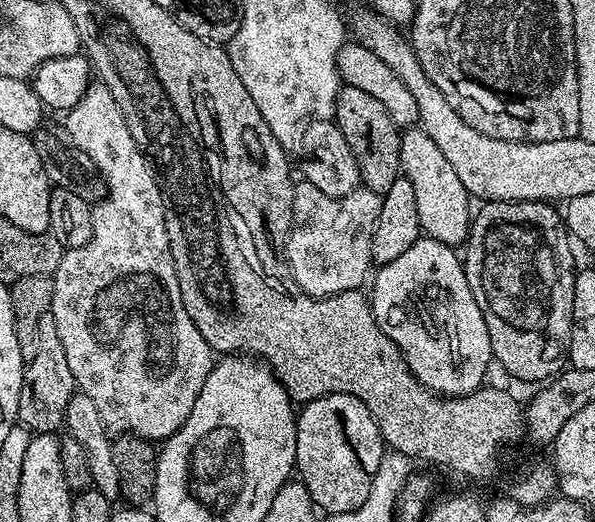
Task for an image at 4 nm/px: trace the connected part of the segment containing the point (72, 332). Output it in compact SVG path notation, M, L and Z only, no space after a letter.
M93 83L72 109L66 110L67 137L76 150L80 149L93 164L99 168L103 181L107 184L107 198L100 205L96 204L91 210L93 215L93 235L85 247L66 250L53 274L53 299L50 312L57 323L57 331L61 334L61 343L65 346L65 355L69 359L69 371L73 371L76 386L97 406L104 427L112 434L122 435L132 433L134 437L143 437L152 443L162 443L172 437L183 426L185 419L189 419L189 411L193 411L193 403L197 403L197 395L201 395L201 387L205 387L205 379L209 375L213 364L213 350L209 343L193 327L193 319L189 319L189 311L185 311L185 303L181 299L181 287L177 283L177 271L173 263L173 255L169 247L169 231L167 230L167 207L163 200L163 191L159 188L157 174L147 159L142 147L133 139L129 131L129 123L125 123L125 115L121 115L121 107L117 99L113 99L113 91L101 83Z

